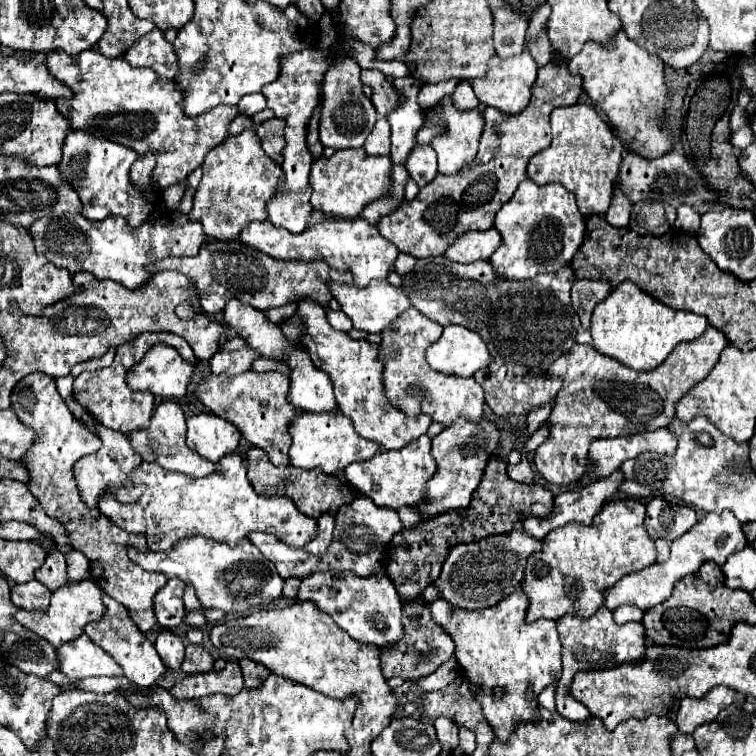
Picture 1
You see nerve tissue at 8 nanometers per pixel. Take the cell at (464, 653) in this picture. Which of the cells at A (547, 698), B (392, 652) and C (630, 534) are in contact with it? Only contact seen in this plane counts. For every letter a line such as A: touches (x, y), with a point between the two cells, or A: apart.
A: touches (541, 693)
B: touches (443, 628)
C: touches (527, 609)

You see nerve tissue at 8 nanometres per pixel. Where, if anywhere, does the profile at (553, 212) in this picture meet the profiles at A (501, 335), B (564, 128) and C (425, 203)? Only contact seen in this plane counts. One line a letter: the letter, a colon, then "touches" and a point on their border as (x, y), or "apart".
A: touches (523, 279)
B: touches (565, 188)
C: touches (508, 200)

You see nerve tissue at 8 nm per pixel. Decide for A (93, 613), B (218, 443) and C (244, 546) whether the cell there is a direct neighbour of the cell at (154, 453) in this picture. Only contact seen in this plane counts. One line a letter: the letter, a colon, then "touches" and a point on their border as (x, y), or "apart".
A: apart
B: touches (191, 448)
C: apart

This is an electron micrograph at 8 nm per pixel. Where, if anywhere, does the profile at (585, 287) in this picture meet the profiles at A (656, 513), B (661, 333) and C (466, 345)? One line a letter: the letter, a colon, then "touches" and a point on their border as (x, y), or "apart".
A: apart
B: touches (601, 301)
C: apart

